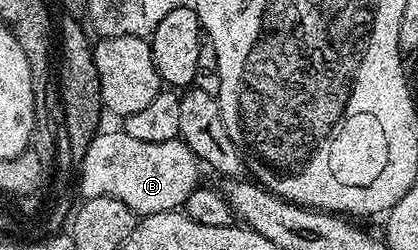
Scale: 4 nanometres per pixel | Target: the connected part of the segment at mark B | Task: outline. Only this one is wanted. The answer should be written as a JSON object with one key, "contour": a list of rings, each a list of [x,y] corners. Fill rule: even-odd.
{"contour":[[[99,131],[76,168],[76,188],[85,199],[116,198],[139,217],[181,209],[188,194],[199,187],[204,173],[198,156],[179,138],[168,142],[139,142],[124,131]]]}

